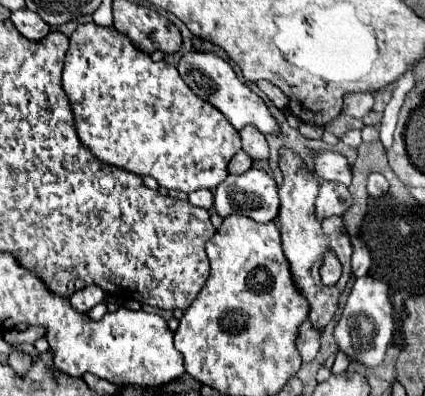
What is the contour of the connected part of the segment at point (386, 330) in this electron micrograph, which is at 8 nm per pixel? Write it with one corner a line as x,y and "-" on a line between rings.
371,276
355,280
355,286
349,294
341,320
335,326
335,340
339,348
351,358
367,366
379,366
385,358
385,350
393,338
393,306
389,300
387,284
373,282

